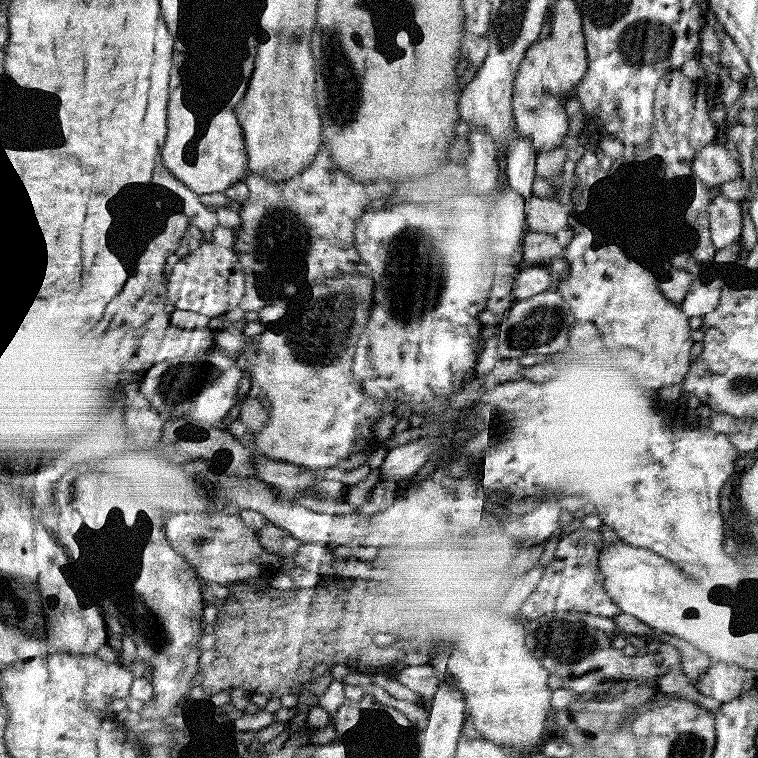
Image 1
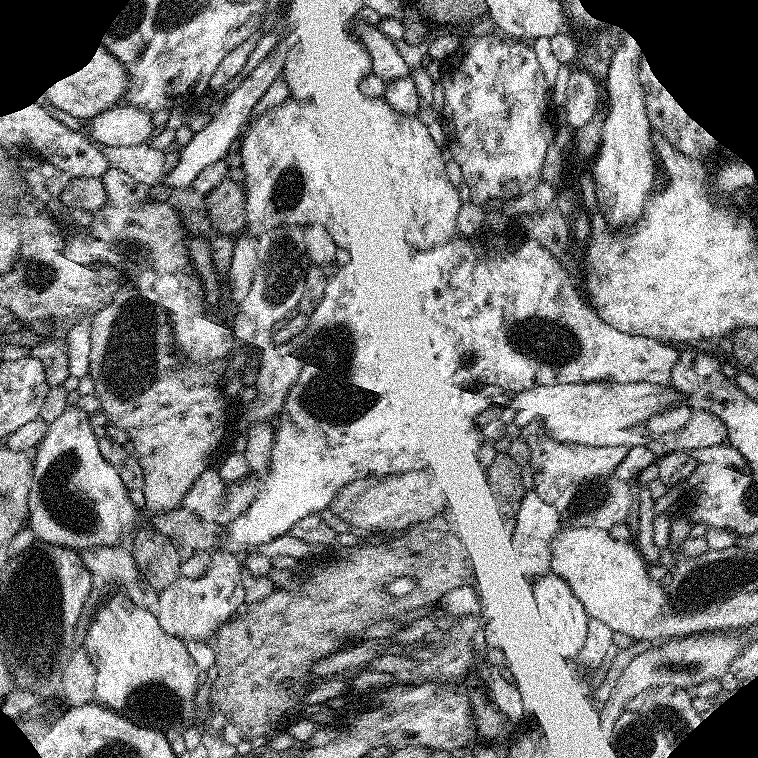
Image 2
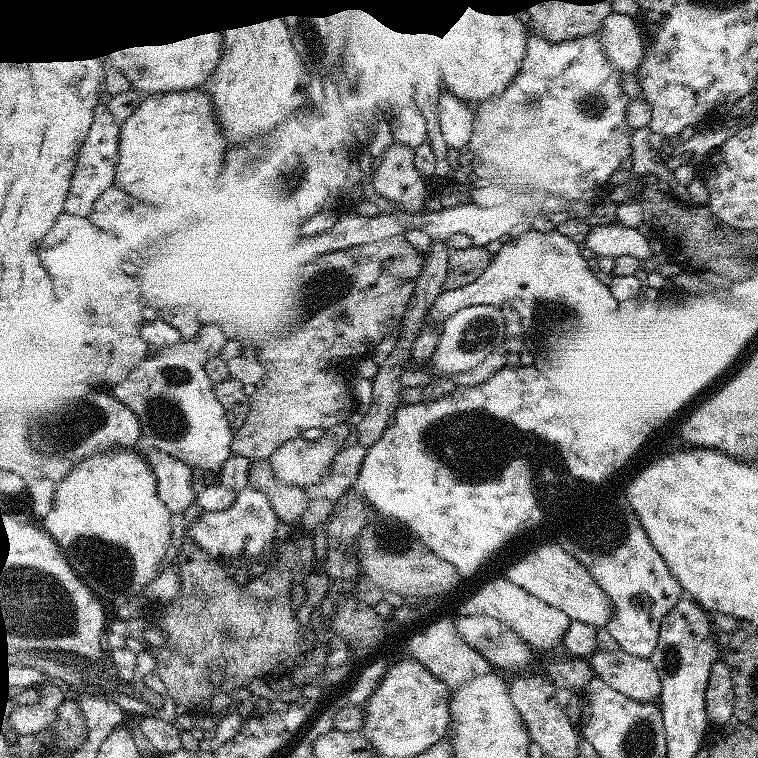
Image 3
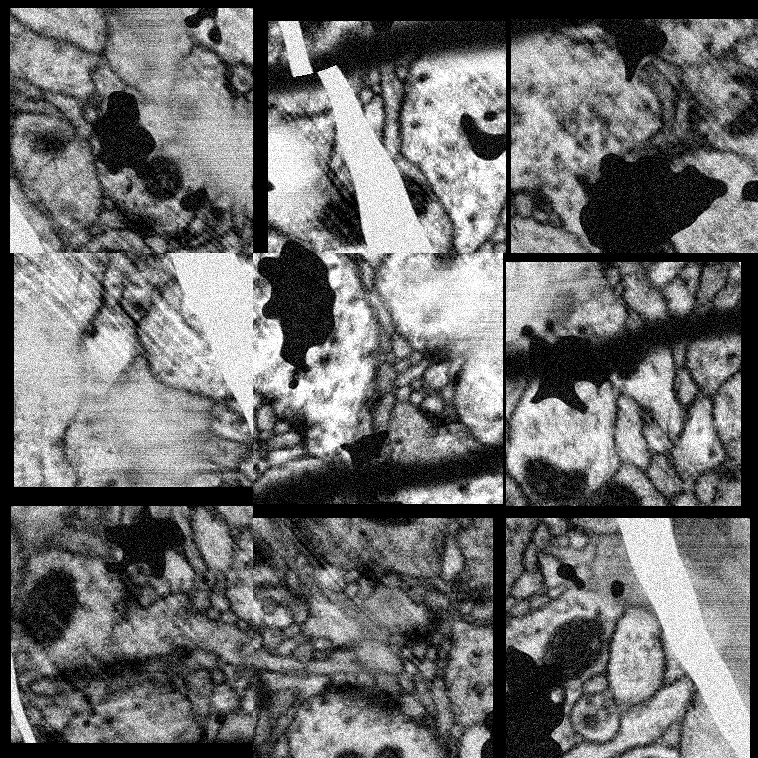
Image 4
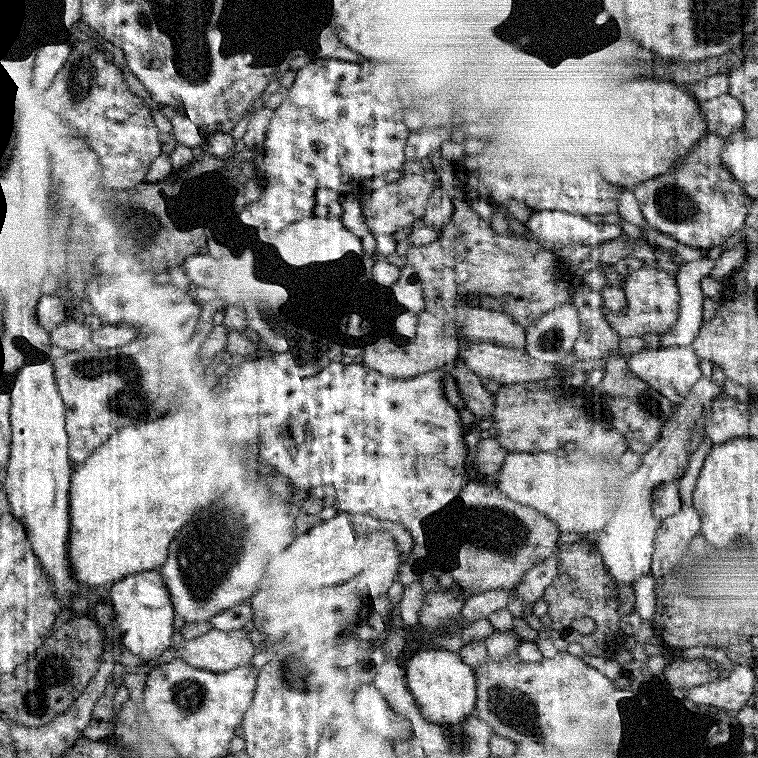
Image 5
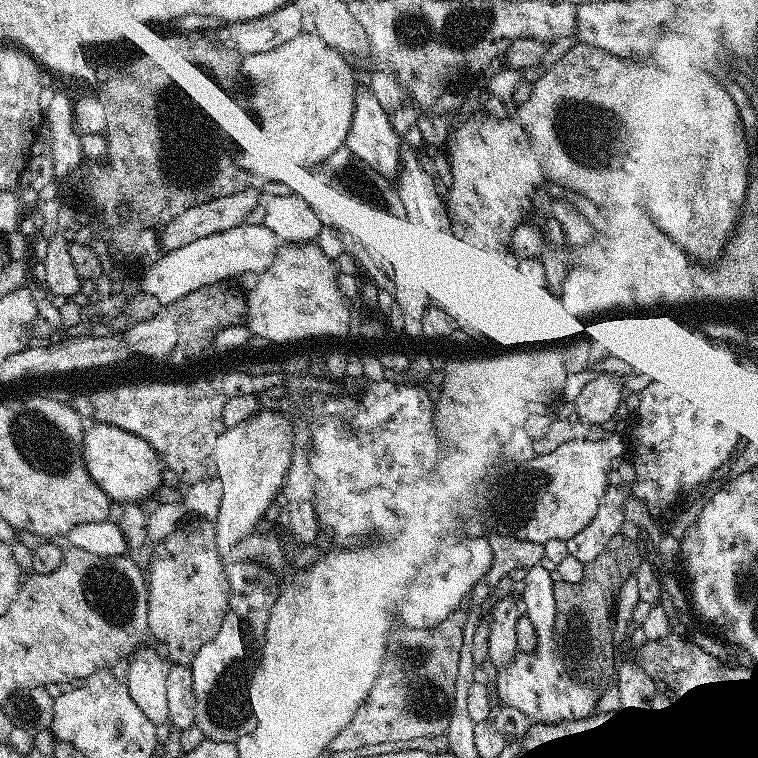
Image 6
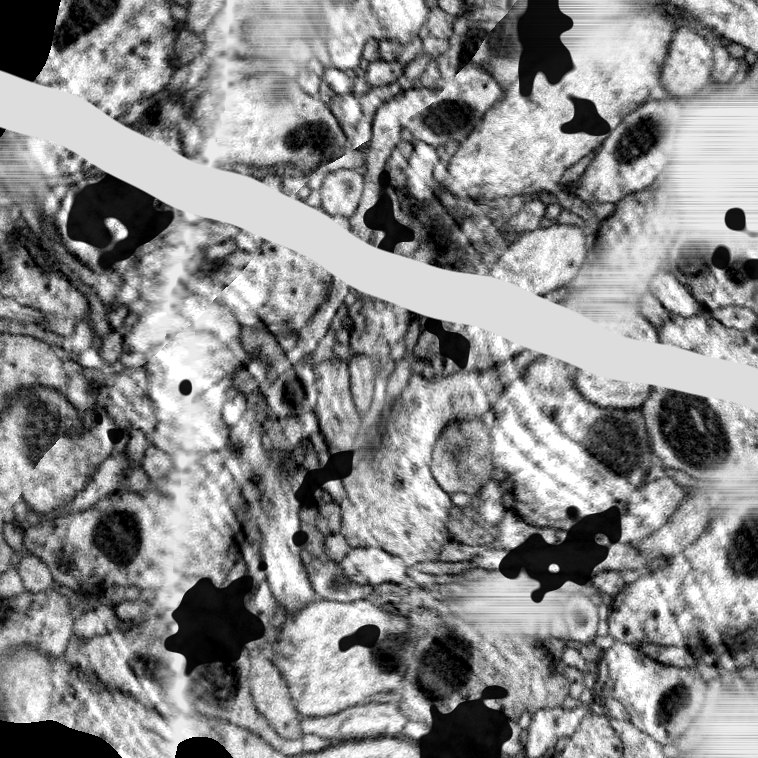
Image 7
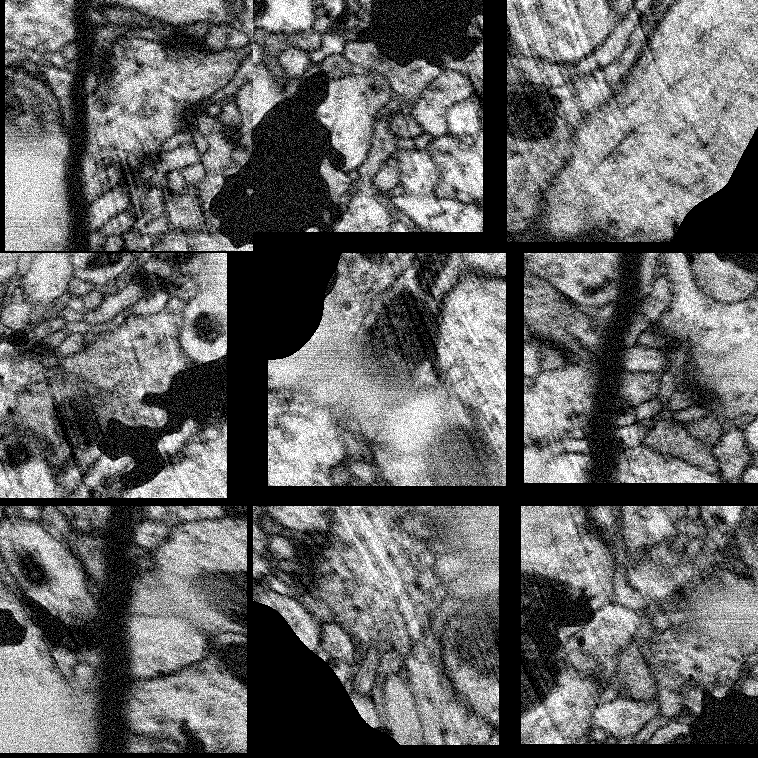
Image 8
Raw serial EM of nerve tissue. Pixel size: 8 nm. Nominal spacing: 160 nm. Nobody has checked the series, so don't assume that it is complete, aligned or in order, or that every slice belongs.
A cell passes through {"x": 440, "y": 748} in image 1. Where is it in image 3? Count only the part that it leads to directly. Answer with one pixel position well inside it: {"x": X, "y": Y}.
{"x": 408, "y": 720}

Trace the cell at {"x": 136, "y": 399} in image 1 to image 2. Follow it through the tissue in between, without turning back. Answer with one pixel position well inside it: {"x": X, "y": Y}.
{"x": 120, "y": 566}

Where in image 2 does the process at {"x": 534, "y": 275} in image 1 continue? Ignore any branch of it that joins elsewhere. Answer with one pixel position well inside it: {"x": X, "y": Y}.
{"x": 244, "y": 265}

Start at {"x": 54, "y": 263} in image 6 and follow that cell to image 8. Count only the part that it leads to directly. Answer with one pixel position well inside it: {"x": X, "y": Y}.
{"x": 99, "y": 260}

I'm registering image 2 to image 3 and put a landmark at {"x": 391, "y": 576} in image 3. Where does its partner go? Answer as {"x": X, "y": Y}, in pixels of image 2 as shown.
{"x": 372, "y": 523}

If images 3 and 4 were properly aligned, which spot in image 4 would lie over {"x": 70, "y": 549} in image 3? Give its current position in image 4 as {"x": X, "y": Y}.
{"x": 529, "y": 486}

